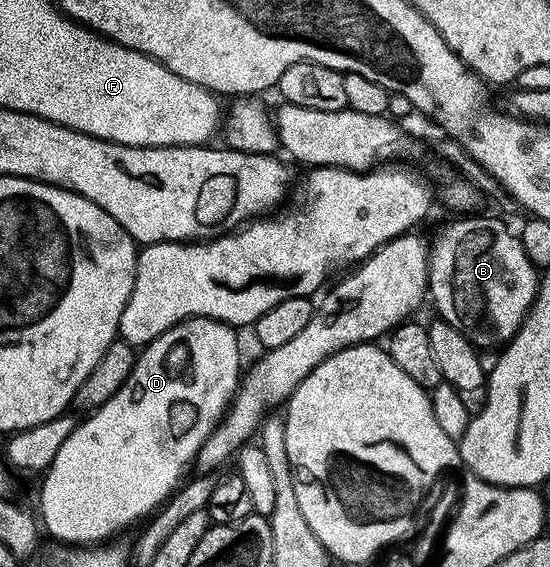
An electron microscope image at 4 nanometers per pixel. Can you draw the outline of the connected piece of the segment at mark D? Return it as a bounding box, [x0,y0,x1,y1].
[39,317,242,547]

